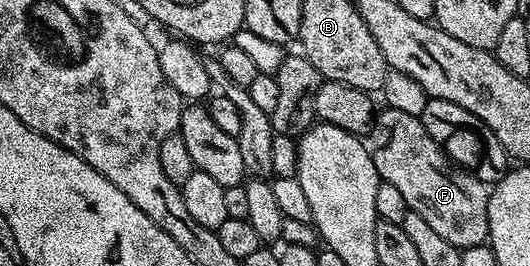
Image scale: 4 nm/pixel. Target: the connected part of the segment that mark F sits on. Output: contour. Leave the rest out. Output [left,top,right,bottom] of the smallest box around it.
[372,107,491,250]

